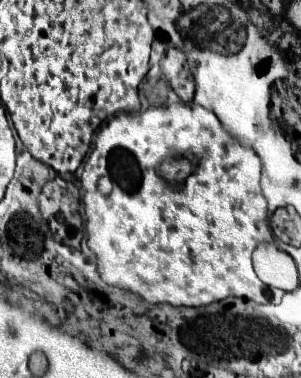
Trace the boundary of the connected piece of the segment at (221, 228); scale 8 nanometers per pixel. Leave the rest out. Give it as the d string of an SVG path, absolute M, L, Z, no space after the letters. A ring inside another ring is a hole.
M169 104L169 106L159 106L159 108L147 108L145 112L119 112L115 116L111 116L107 122L103 122L99 126L99 130L93 136L93 146L91 152L87 154L87 158L83 160L83 174L79 178L81 190L83 190L83 208L85 208L85 228L87 228L87 244L93 250L95 258L97 258L97 272L101 276L101 280L105 284L123 288L123 290L131 290L137 296L141 296L143 300L151 302L151 304L171 304L171 306L205 306L217 300L223 300L227 296L243 296L243 298L253 298L253 302L259 304L269 304L275 300L277 290L269 288L267 284L263 284L259 280L259 276L253 270L253 250L261 244L261 242L275 242L269 220L267 220L267 204L265 198L261 194L261 186L259 186L259 176L261 176L261 162L259 158L253 154L253 150L245 148L243 144L239 144L237 140L233 140L233 136L229 136L217 116L197 104ZM181 154L191 154L193 158L197 158L197 168L183 180L181 186L169 186L165 184L165 180L157 174L157 166L163 164L163 160L167 158L179 158ZM97 174L109 174L113 180L113 192L111 196L101 196L95 188L97 184Z

